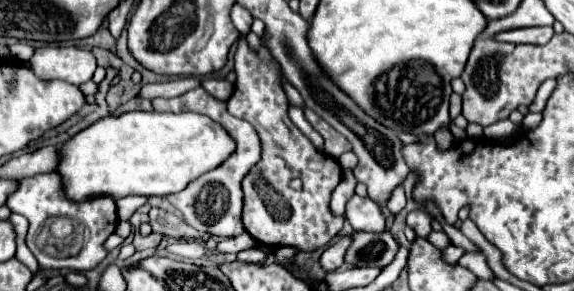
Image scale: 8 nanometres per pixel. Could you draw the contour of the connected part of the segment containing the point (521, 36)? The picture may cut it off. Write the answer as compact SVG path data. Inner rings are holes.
M523 27L495 35L495 39L507 43L529 43L529 45L545 45L553 37L553 27Z

